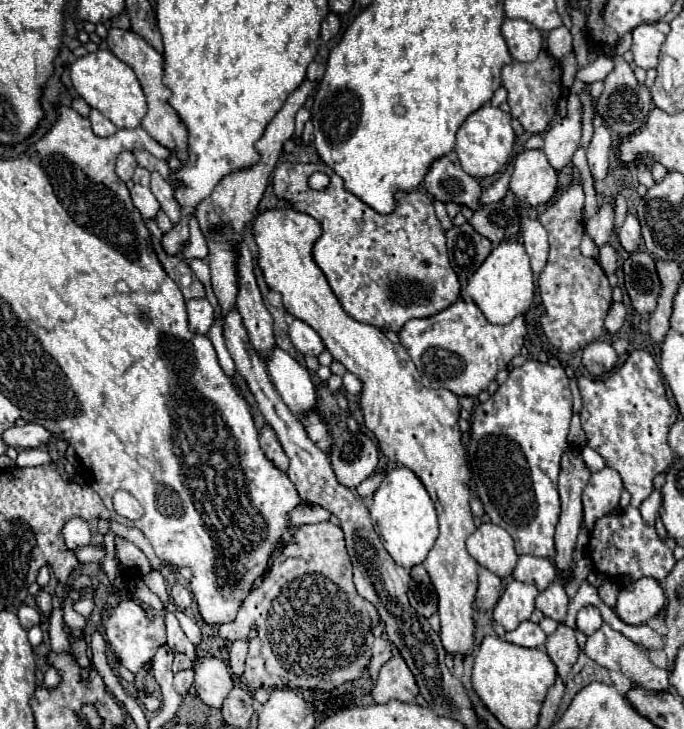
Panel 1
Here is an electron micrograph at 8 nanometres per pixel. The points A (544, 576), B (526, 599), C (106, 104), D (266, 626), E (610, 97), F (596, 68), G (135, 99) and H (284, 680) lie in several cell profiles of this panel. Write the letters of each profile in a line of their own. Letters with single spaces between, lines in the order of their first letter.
A
B
C G
D H
E
F

